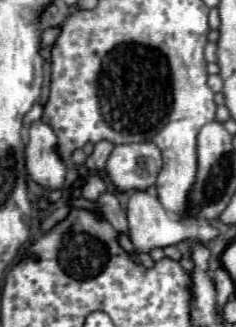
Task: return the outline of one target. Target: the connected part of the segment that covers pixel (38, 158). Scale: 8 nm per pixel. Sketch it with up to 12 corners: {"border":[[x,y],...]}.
{"border":[[44,122],[30,126],[26,170],[46,190],[64,186],[66,166]]}

